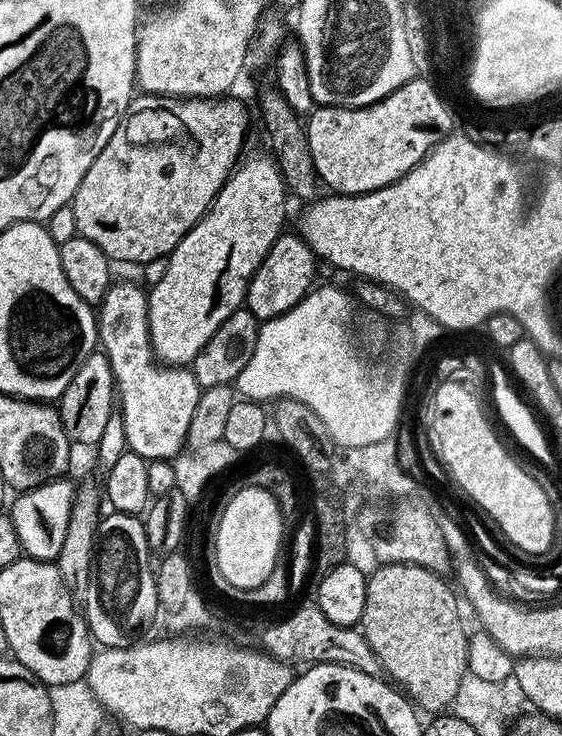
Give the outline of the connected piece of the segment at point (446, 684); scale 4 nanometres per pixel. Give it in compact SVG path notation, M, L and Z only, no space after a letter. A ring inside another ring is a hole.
M381 563L377 568L376 573L368 576L366 606L362 610L359 627L370 650L374 650L379 667L383 671L385 668L393 676L391 679L399 685L409 701L421 713L443 713L453 707L455 696L459 692L459 683L463 676L469 673L469 633L464 632L464 624L460 621L460 608L456 605L457 593L451 583L448 585L443 580L443 575L422 565Z

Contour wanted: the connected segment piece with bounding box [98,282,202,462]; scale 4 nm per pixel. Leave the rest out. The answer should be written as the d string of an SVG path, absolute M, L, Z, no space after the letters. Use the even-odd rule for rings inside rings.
M113 283L98 305L98 344L112 363L116 375L118 404L122 409L125 424L125 442L147 462L151 460L171 461L185 447L187 431L202 393L199 382L184 366L158 366L152 350L152 339L148 333L148 292L136 284Z

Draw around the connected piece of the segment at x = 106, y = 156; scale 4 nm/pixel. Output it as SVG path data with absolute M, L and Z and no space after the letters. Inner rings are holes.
M140 94L133 99L125 117L121 120L120 124L114 130L114 134L109 136L108 141L104 144L103 148L97 151L94 162L90 166L90 170L86 170L86 178L82 178L82 182L78 186L78 190L70 201L70 207L74 210L74 222L76 223L76 231L81 236L85 236L90 242L94 242L99 246L100 249L107 254L109 261L117 262L116 260L125 260L128 264L148 264L151 260L156 260L159 258L166 258L173 252L174 249L178 246L178 242L182 242L182 238L186 233L191 230L191 228L198 223L199 220L208 213L208 208L216 201L217 194L222 191L224 188L225 182L228 180L229 176L236 171L238 165L241 163L242 157L245 155L244 152L244 143L248 140L248 127L251 126L252 120L248 117L248 108L240 100L228 100L229 98L181 98L178 96L154 96L151 94Z

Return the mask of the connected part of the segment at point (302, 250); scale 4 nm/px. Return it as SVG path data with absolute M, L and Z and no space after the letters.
M281 234L252 275L248 287L246 306L256 316L257 321L273 320L275 316L281 316L282 313L298 306L298 302L302 302L317 283L316 264L318 265L318 257L313 254L312 248L304 241L303 236Z

